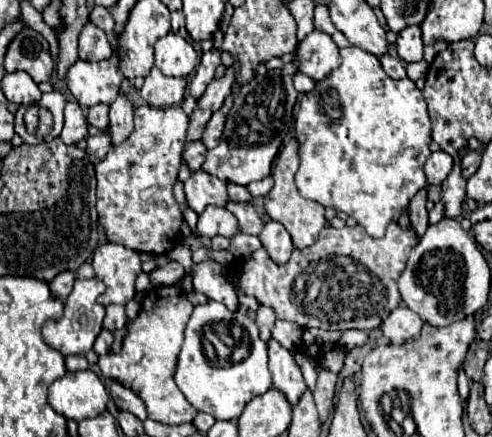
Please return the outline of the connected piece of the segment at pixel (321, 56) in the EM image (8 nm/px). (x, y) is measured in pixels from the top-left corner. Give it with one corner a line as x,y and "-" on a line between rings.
317,29
297,45
295,55
299,61
299,71
315,81
327,77
327,73
331,73
341,61
339,47
331,39
331,35

